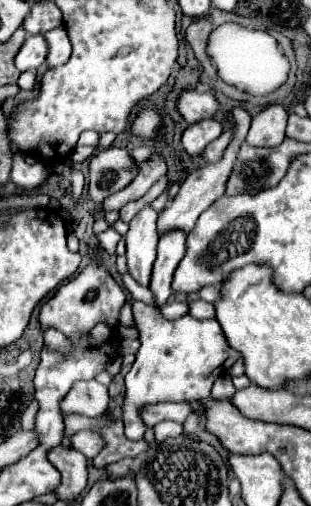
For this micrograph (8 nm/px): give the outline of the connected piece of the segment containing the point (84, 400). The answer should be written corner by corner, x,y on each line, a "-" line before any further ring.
96,380
78,382
74,388
66,394
66,398
60,404
62,416
78,414
88,418
98,418
108,410
108,388

